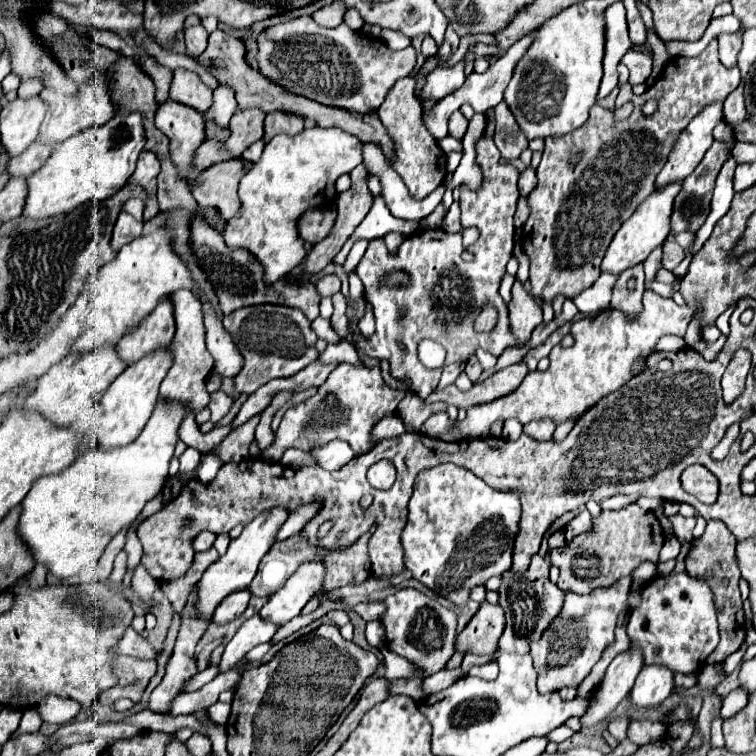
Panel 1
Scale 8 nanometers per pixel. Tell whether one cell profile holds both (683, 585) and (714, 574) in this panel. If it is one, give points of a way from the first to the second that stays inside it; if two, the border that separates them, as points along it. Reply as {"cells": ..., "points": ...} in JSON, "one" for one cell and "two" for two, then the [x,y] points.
{"cells":"two","points":[[686,571],[694,579],[704,580],[709,585],[709,588],[711,588],[713,604],[715,610],[717,610],[719,631]]}

